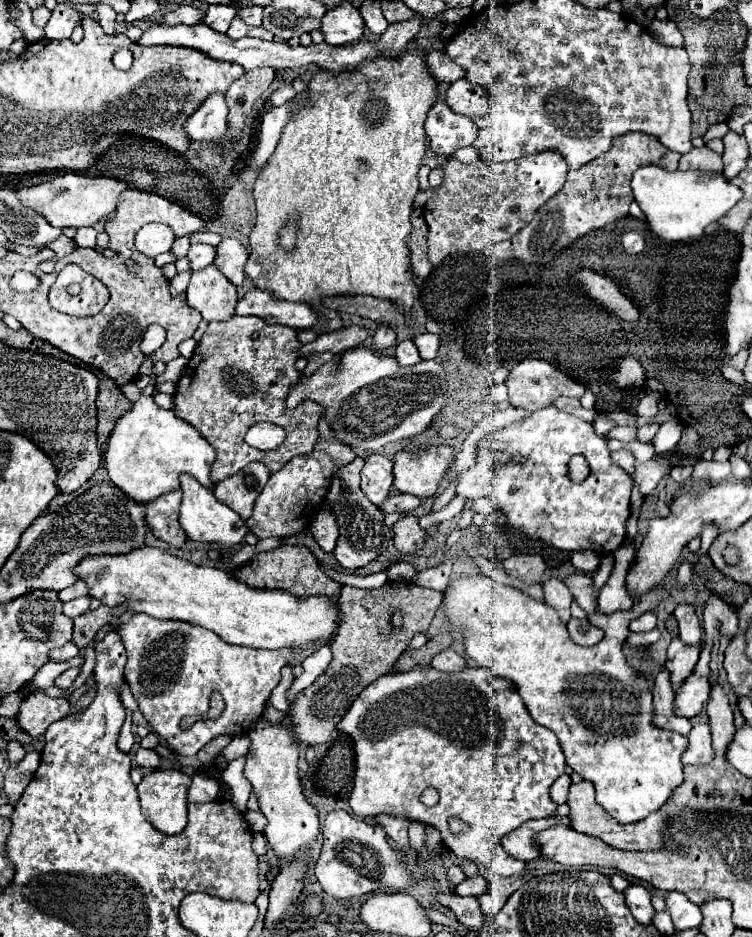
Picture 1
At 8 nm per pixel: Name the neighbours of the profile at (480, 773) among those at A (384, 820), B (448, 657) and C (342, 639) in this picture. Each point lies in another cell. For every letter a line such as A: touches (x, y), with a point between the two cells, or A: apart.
A: touches (393, 815)
B: touches (447, 671)
C: touches (358, 694)

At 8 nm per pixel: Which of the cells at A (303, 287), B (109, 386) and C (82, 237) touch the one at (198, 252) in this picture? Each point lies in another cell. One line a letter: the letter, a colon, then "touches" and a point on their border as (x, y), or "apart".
A: apart
B: apart
C: apart

